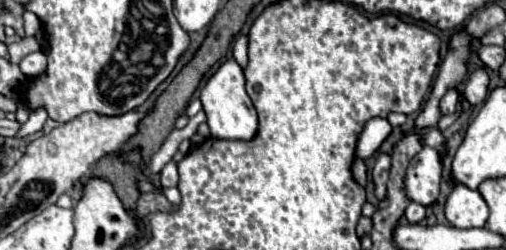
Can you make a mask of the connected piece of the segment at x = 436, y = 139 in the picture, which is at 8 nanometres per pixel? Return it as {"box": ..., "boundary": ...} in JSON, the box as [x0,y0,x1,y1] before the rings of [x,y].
{"box":[423,127,445,157],"boundary":[[[433,127],[433,129],[427,129],[427,131],[423,131],[423,143],[425,145],[431,145],[431,147],[435,147],[435,149],[439,149],[441,153],[443,153],[443,157],[445,157],[445,145],[443,145],[443,133],[437,129],[437,127]]]}

